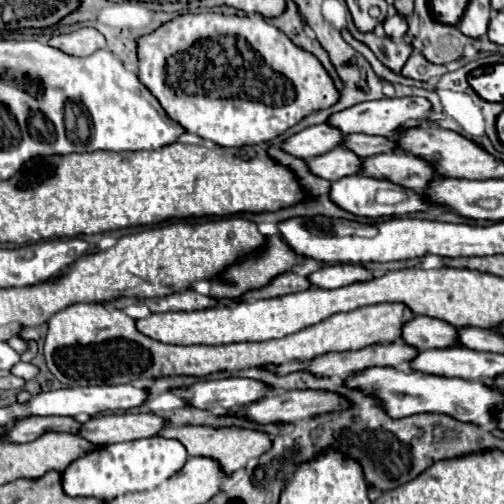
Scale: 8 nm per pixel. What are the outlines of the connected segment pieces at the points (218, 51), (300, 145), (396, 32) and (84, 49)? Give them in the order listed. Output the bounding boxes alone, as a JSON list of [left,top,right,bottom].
[[139,12,339,146],[283,124,345,158],[383,12,407,38],[49,28,105,56]]

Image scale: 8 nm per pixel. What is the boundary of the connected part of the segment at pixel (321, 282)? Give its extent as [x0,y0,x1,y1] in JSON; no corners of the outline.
[309,264,373,288]

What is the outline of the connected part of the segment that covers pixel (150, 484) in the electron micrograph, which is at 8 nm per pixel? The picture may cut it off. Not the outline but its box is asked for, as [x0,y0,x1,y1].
[61,436,189,500]

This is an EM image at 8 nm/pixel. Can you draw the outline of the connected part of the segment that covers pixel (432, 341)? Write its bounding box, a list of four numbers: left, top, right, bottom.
[403,316,459,350]

